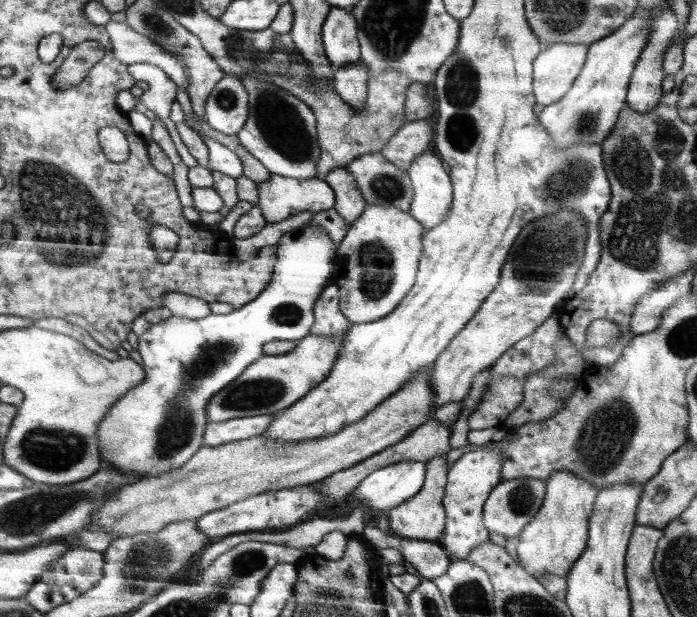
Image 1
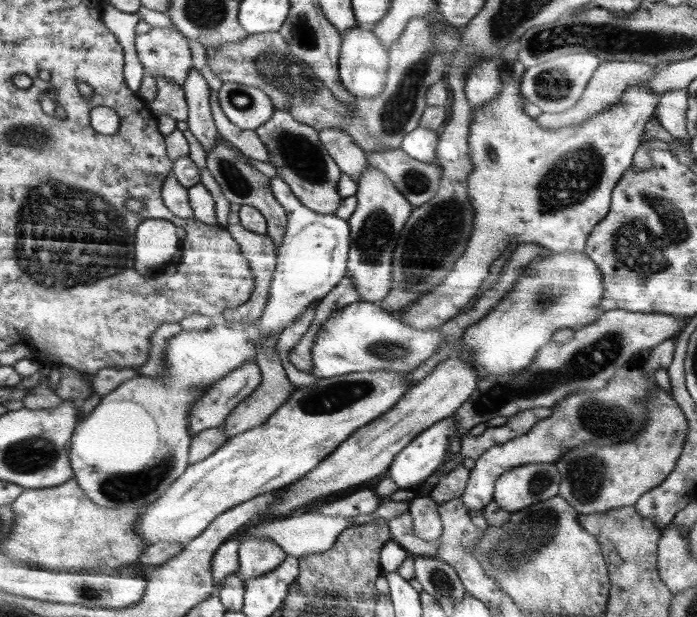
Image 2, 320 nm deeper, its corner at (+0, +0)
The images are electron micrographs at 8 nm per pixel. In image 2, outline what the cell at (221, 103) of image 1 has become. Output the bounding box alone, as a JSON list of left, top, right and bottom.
[218,83,276,130]

